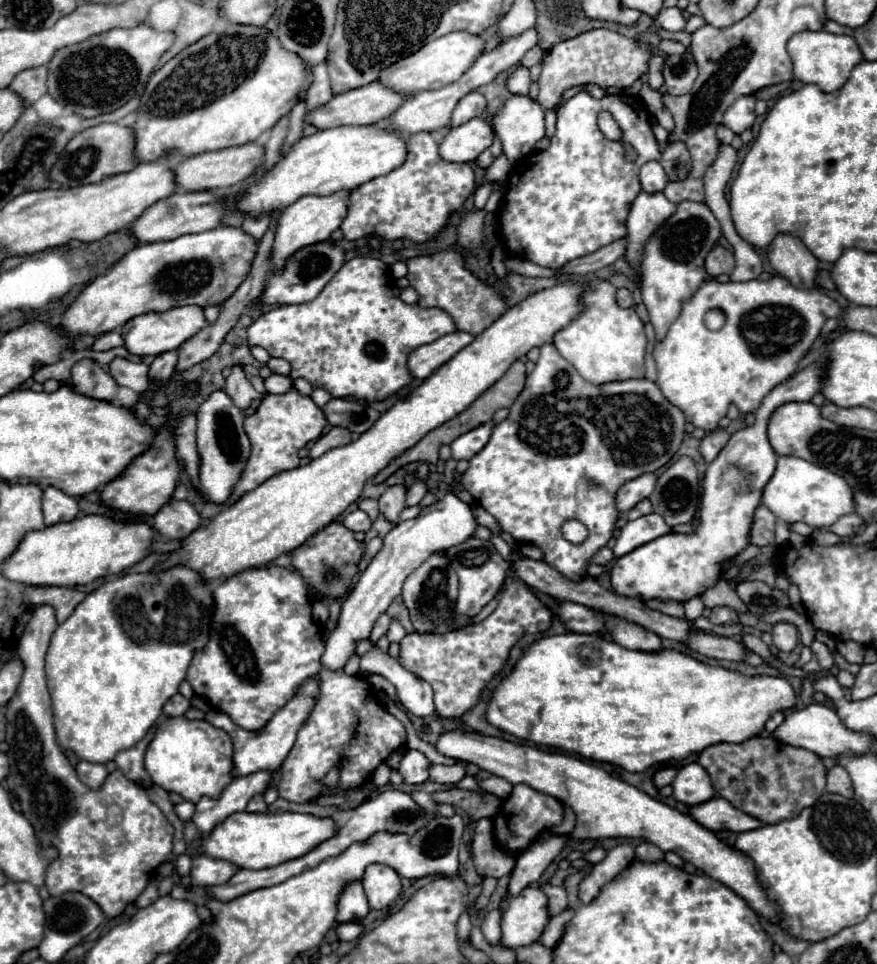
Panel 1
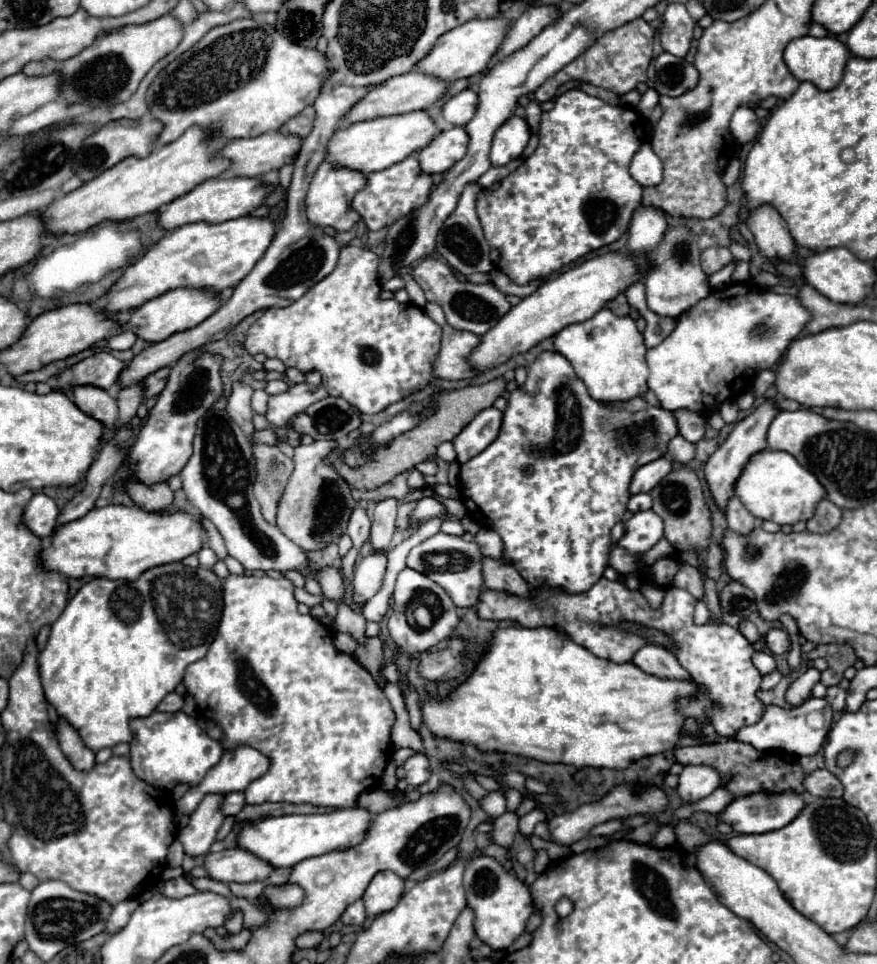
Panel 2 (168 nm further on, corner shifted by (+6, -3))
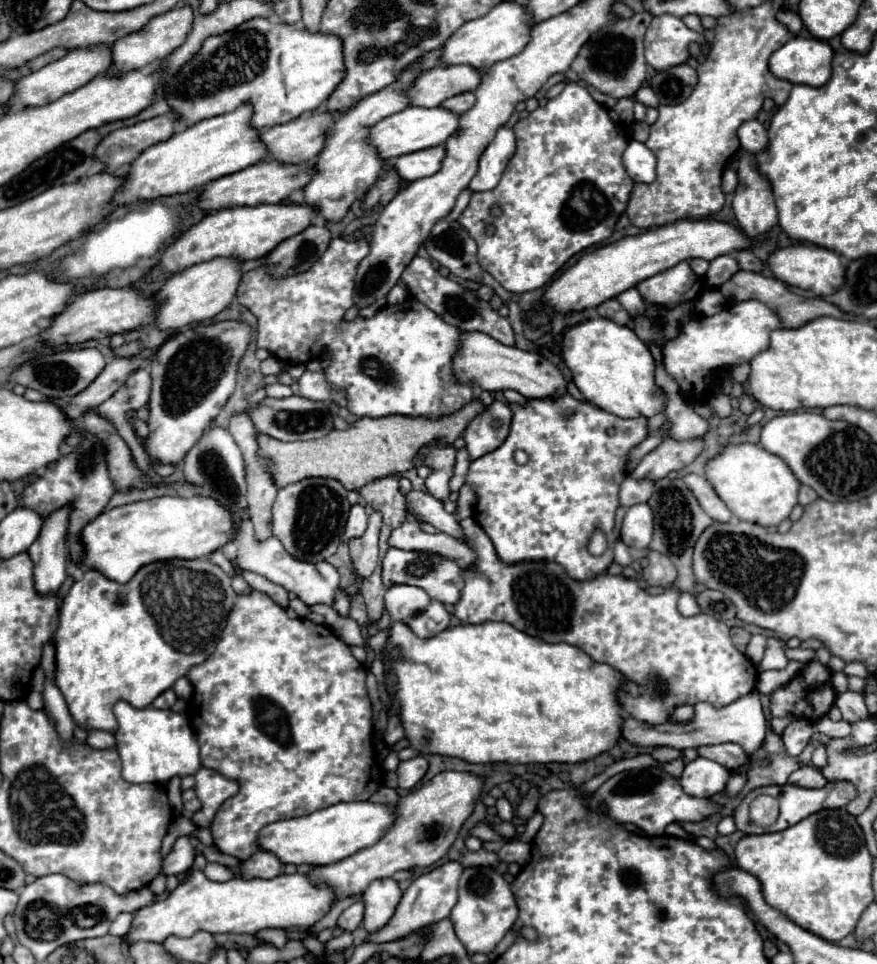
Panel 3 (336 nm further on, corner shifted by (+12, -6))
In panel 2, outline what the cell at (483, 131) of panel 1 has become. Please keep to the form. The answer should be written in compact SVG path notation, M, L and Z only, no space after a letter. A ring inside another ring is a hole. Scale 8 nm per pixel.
M452 127L442 131L426 149L416 153L420 169L428 175L448 171L458 159L466 155L466 131L462 127Z

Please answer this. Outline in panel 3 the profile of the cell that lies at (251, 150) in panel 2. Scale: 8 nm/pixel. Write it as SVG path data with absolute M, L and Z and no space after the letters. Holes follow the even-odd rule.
M314 110L312 114L298 116L296 120L288 122L288 124L280 124L280 126L262 130L258 140L266 146L268 160L276 160L280 164L304 164L304 162L310 162L312 158L316 158L318 152L324 148L326 130L334 122L334 118L336 118L336 114L330 114L324 110Z

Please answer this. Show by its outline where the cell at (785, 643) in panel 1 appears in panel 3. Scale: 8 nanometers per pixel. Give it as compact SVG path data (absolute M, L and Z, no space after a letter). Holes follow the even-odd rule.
M768 638L768 644L766 644L766 652L764 652L764 658L762 662L758 664L758 670L780 670L780 668L786 668L788 664L788 658L784 656L784 646L778 638Z

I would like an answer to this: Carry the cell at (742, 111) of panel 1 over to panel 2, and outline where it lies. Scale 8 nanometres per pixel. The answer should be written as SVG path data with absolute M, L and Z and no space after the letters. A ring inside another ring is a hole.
M740 107L730 121L730 131L736 137L738 143L748 143L754 141L758 131L760 131L760 121L756 117L756 113L748 107Z

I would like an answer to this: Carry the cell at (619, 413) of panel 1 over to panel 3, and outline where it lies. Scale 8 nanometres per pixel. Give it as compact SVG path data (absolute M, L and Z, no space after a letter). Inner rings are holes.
M568 392L558 398L532 398L526 400L526 404L510 404L510 408L512 424L508 438L494 452L472 460L466 474L466 484L476 492L476 522L486 530L504 564L548 560L564 566L574 580L592 580L596 574L604 574L612 564L616 544L612 528L620 506L620 482L628 476L628 456L632 448L648 438L648 420L644 416L618 418L590 402L576 400ZM516 450L524 450L530 456L524 466L516 464ZM594 532L602 532L608 540L608 548L600 556L588 552L588 542Z

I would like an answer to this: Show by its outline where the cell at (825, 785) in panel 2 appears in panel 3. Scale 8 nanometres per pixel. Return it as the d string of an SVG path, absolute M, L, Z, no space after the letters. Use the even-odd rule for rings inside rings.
M804 766L804 768L790 774L788 784L802 786L802 788L824 788L828 784L828 780L822 776L822 772L818 768Z

